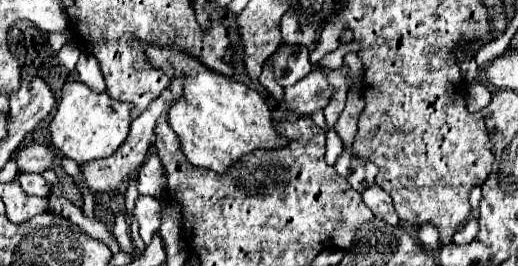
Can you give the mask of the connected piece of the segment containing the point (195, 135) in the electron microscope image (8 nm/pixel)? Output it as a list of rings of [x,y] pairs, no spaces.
[[[148,47],[148,57],[152,57],[152,63],[170,77],[180,77],[182,73],[186,77],[184,95],[172,105],[168,123],[180,137],[180,147],[192,165],[226,173],[246,153],[288,147],[290,141],[276,131],[270,109],[258,91],[206,69],[198,59],[172,47]]]

